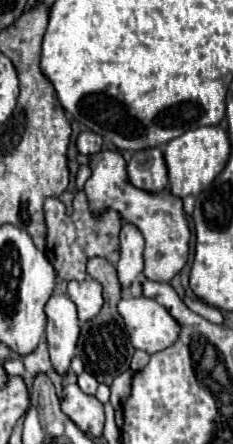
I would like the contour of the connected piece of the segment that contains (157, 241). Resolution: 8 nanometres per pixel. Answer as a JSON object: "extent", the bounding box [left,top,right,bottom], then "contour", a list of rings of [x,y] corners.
{"extent":[84,150,190,282],"contour":[[[104,150],[90,156],[92,176],[84,186],[92,212],[100,212],[104,208],[114,208],[126,222],[136,224],[142,232],[146,248],[144,248],[144,276],[156,282],[170,282],[188,260],[188,238],[190,230],[184,218],[182,200],[172,196],[168,190],[160,194],[150,194],[134,188],[126,176],[126,162],[118,152]]]}

